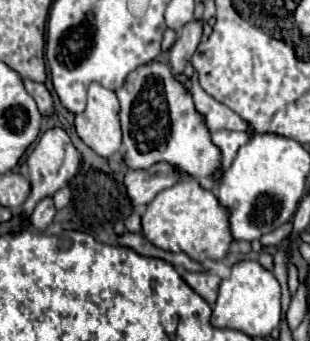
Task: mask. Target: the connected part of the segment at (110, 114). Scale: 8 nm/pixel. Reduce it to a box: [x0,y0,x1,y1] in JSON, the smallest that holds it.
[75,84,121,156]

